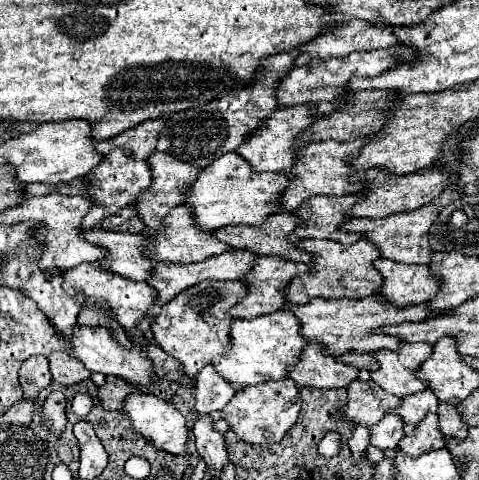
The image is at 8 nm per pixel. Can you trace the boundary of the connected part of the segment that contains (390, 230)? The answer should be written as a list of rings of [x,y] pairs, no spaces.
[[[426,204],[418,210],[404,212],[404,214],[392,214],[386,218],[348,218],[340,228],[348,232],[366,232],[366,240],[374,242],[380,248],[380,254],[404,264],[430,264],[432,248],[428,242],[428,230],[432,222],[436,222],[442,206]]]

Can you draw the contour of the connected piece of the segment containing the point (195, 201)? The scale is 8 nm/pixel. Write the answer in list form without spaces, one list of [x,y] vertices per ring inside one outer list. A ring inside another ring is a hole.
[[[238,152],[222,154],[216,162],[206,166],[200,174],[196,184],[188,190],[188,206],[192,206],[196,214],[196,222],[202,230],[218,230],[220,226],[256,226],[256,222],[264,222],[272,214],[288,212],[284,210],[282,196],[284,188],[292,182],[290,174],[284,172],[256,172],[252,164],[240,158]]]

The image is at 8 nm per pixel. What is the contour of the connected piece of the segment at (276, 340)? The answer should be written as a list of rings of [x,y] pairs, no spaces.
[[[276,310],[252,320],[236,320],[232,324],[232,352],[226,356],[216,356],[212,366],[230,384],[242,388],[250,384],[260,384],[268,380],[282,380],[288,376],[288,366],[300,362],[308,338],[300,334],[300,320],[290,314],[290,310]]]

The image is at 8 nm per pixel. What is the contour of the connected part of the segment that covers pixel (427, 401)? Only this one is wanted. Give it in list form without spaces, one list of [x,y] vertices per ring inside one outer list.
[[[426,388],[418,394],[406,396],[404,404],[392,412],[400,414],[406,424],[420,424],[428,412],[436,412],[436,394]]]

